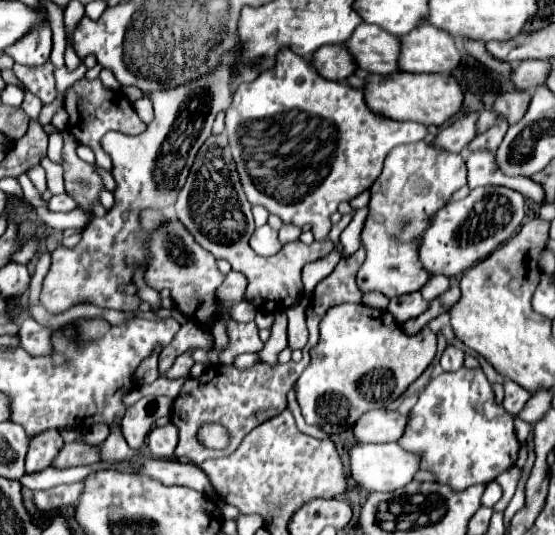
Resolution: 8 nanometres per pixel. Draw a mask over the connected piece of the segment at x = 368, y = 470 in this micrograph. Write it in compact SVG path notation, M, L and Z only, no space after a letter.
M383 443L383 445L355 445L349 453L351 457L351 477L365 487L367 491L395 491L405 487L415 479L421 469L421 455L405 451L399 443Z

